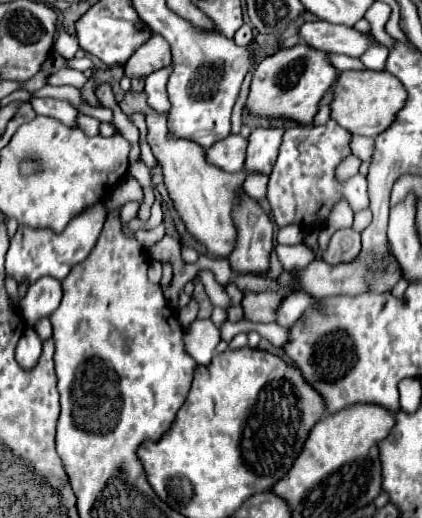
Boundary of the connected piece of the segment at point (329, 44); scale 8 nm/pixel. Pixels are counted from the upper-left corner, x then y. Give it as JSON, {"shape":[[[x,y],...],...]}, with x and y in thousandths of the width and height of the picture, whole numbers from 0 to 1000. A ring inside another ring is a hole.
{"shape":[[[773,41],[720,44],[711,56],[711,71],[725,87],[777,98],[777,102],[815,102],[829,110],[858,110],[872,91],[891,83],[882,64],[853,64],[844,52],[791,48]]]}

